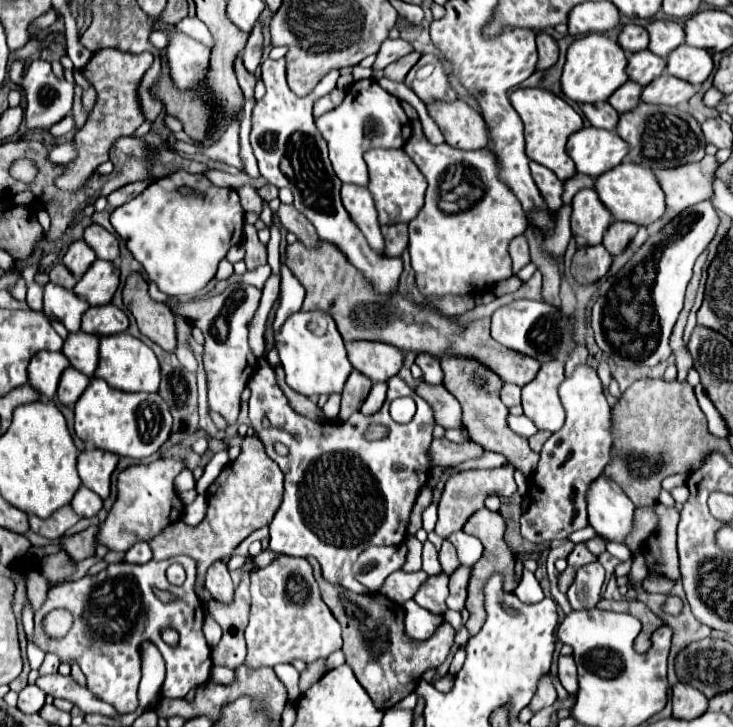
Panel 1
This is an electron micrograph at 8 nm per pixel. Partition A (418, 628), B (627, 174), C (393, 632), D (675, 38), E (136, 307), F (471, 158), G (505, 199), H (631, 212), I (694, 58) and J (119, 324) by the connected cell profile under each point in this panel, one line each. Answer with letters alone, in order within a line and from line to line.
A
B H
C
D
E
F G
I
J

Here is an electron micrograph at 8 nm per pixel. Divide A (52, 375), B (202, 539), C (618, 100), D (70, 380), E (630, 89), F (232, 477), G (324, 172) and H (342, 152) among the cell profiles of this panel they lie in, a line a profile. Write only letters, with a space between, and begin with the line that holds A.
A
B F
C E
D
G
H

